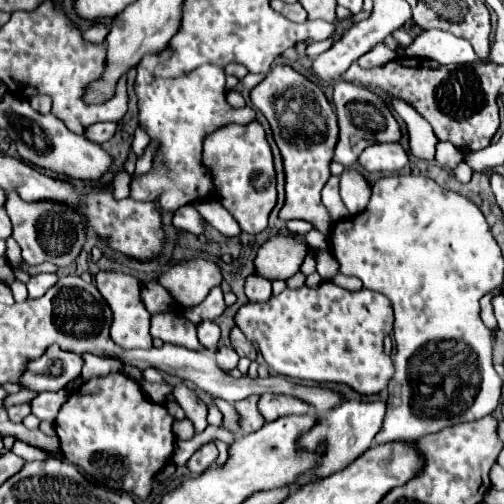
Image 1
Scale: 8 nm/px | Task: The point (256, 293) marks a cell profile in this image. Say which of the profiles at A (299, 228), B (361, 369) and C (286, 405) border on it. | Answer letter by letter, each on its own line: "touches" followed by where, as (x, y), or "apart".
A: apart
B: touches (261, 302)
C: apart

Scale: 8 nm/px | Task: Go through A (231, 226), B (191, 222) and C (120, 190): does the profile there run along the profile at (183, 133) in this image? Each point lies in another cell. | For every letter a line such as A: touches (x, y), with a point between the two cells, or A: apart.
A: touches (202, 199)
B: touches (182, 206)
C: touches (129, 185)

